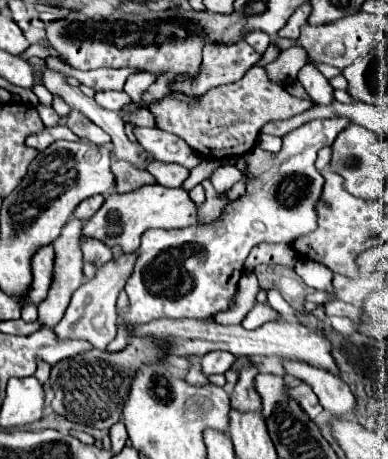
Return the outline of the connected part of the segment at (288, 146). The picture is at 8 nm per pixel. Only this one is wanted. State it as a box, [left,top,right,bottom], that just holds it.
[106,118,350,352]

